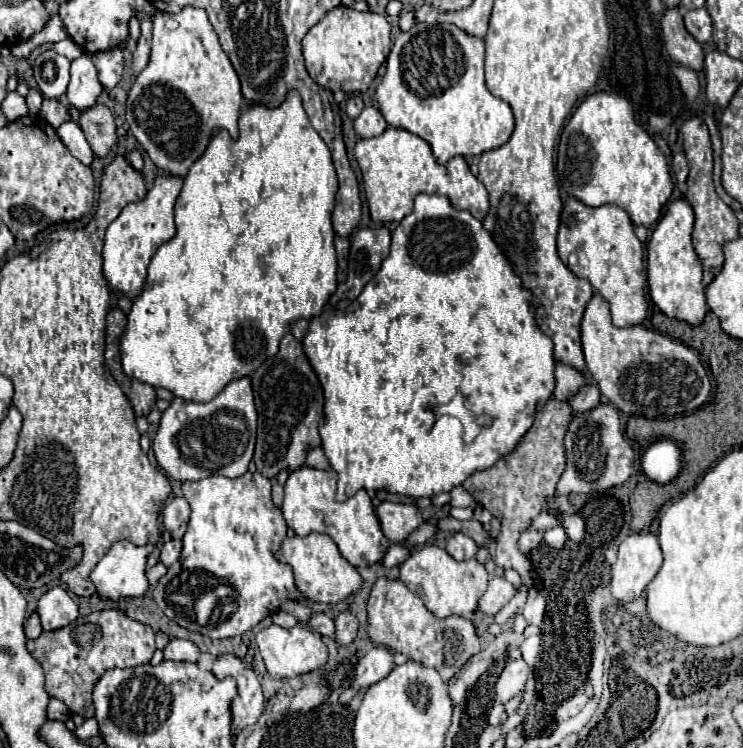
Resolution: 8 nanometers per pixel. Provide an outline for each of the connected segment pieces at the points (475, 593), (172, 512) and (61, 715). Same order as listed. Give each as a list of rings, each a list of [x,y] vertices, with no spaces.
[[[425,545],[423,549],[411,551],[409,559],[399,567],[399,577],[439,619],[453,615],[471,619],[475,613],[479,613],[479,599],[487,591],[489,583],[489,573],[477,559],[455,561],[445,549],[435,545]]]
[[[173,497],[163,509],[163,525],[173,537],[183,537],[189,521],[189,503],[183,497]]]
[[[51,699],[49,707],[47,707],[47,717],[57,719],[57,721],[67,721],[69,719],[69,709],[67,709],[67,705],[63,701]]]

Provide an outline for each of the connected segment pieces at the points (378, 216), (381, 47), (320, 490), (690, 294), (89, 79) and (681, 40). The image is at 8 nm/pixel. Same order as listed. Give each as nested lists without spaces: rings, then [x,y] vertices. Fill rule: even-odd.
[[[387,127],[381,135],[371,139],[359,139],[355,149],[355,159],[363,175],[363,189],[369,207],[369,215],[375,223],[401,221],[413,209],[413,199],[419,193],[437,193],[449,197],[451,205],[461,211],[469,211],[475,219],[485,217],[489,209],[489,199],[485,187],[473,177],[463,157],[453,157],[447,167],[437,165],[431,147],[417,135]]]
[[[339,5],[337,9],[329,11],[323,21],[313,25],[309,33],[303,37],[303,57],[305,57],[305,67],[311,75],[311,79],[321,85],[323,89],[329,91],[339,91],[343,89],[345,93],[363,93],[369,89],[371,81],[375,79],[381,63],[385,61],[387,53],[391,49],[391,39],[389,39],[389,23],[385,21],[383,15],[377,13],[359,13],[349,7]]]
[[[301,467],[299,471],[289,473],[289,479],[285,483],[285,499],[281,507],[287,527],[293,529],[295,535],[299,537],[307,537],[309,533],[329,535],[339,547],[341,557],[347,559],[355,569],[379,563],[389,545],[385,535],[381,533],[369,495],[361,489],[347,501],[337,503],[335,489],[337,489],[335,471],[319,471],[319,469]]]
[[[685,199],[673,201],[657,223],[647,243],[647,281],[653,303],[671,319],[685,321],[693,327],[701,325],[707,315],[707,301],[701,283],[701,261],[691,243],[693,209]]]
[[[85,53],[73,59],[71,61],[71,81],[67,89],[69,105],[79,111],[91,109],[97,103],[101,93],[103,93],[103,85],[97,79],[97,69],[95,69],[93,59]]]
[[[667,7],[663,11],[661,29],[665,39],[665,49],[675,63],[685,65],[693,71],[703,69],[703,49],[693,37],[689,37],[683,25],[683,13],[677,7]]]

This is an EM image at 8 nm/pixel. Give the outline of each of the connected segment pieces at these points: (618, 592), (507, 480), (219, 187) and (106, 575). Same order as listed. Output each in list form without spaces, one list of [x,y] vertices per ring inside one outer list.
[[[633,533],[619,545],[619,557],[611,566],[609,587],[621,603],[637,599],[663,563],[659,541],[653,533]]]
[[[553,397],[535,413],[535,421],[531,429],[523,435],[517,447],[501,457],[491,469],[473,473],[463,487],[475,497],[475,501],[491,511],[499,523],[499,535],[495,539],[495,557],[493,561],[499,567],[511,567],[521,575],[523,585],[533,585],[533,567],[529,559],[519,551],[517,539],[521,531],[529,529],[531,521],[541,513],[545,497],[555,493],[555,485],[565,469],[565,449],[563,449],[563,435],[573,419],[569,405],[555,401]]]
[[[289,93],[285,103],[277,109],[267,109],[263,105],[247,105],[241,111],[239,117],[239,139],[233,141],[227,131],[217,131],[207,147],[207,151],[191,165],[183,189],[175,203],[175,225],[177,235],[159,247],[159,251],[153,255],[147,281],[143,285],[143,291],[135,297],[133,307],[127,315],[127,327],[121,337],[121,365],[123,371],[141,383],[169,389],[175,397],[181,397],[185,401],[197,401],[205,403],[217,397],[221,389],[241,377],[249,377],[255,373],[255,369],[269,357],[273,357],[279,349],[279,341],[283,335],[289,333],[291,325],[297,319],[311,319],[319,317],[329,297],[335,293],[337,287],[337,255],[333,247],[333,227],[331,227],[331,211],[337,191],[337,175],[331,163],[331,153],[319,133],[313,129],[303,105],[299,93]]]
[[[119,539],[111,545],[107,555],[95,565],[91,581],[97,587],[97,593],[107,599],[125,599],[125,597],[143,597],[149,589],[147,579],[147,557],[151,549],[147,545],[135,545],[129,539]]]

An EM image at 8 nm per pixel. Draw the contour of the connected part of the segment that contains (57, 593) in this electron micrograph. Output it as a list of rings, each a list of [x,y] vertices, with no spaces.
[[[53,587],[39,599],[37,613],[41,617],[43,631],[53,631],[53,629],[61,629],[77,619],[77,605],[67,595],[65,589]]]

